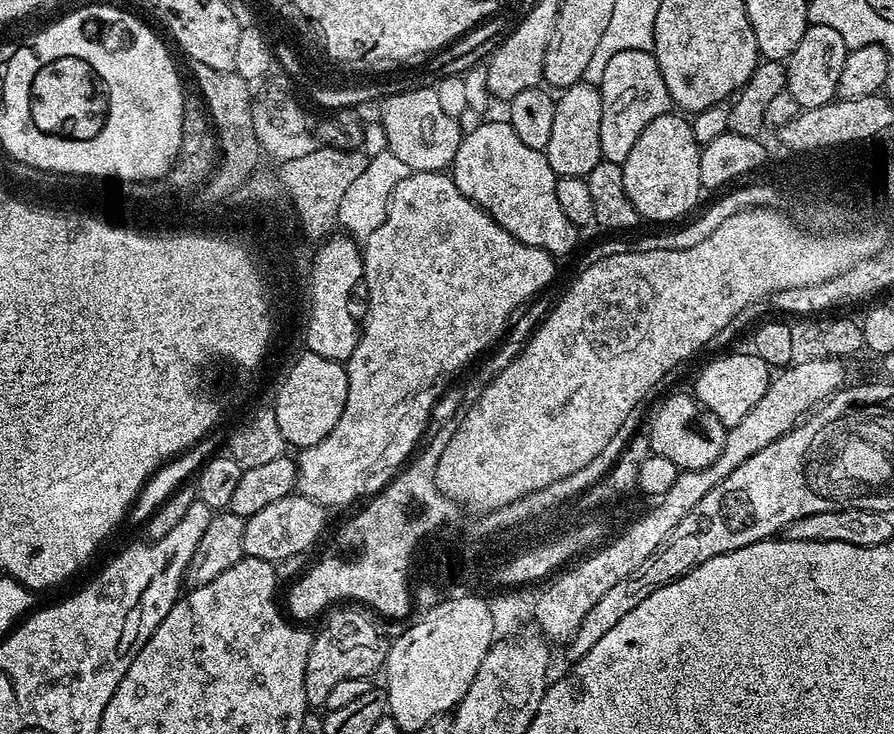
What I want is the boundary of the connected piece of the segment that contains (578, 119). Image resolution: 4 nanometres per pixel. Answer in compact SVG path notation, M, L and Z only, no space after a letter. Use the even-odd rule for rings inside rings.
M581 82L563 89L555 97L556 109L554 122L550 129L550 142L546 155L557 177L582 176L587 178L590 170L600 161L600 139L598 130L602 130L602 98L595 84Z

